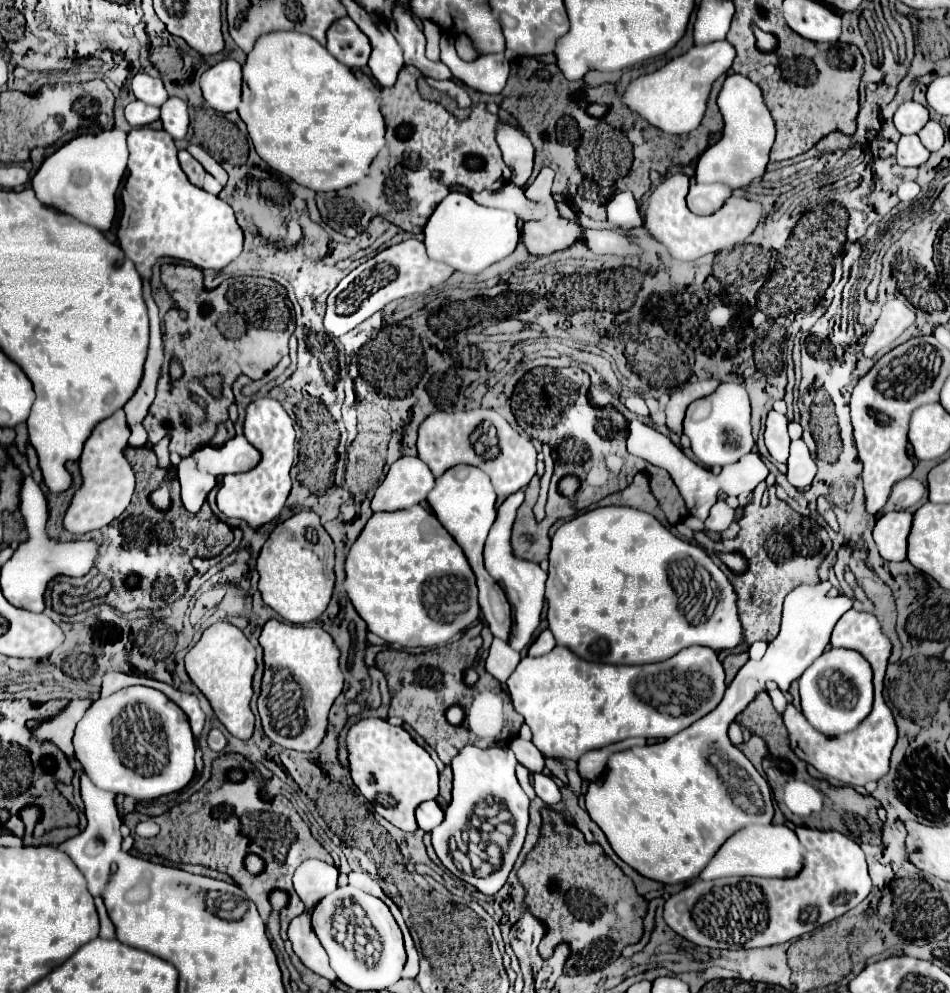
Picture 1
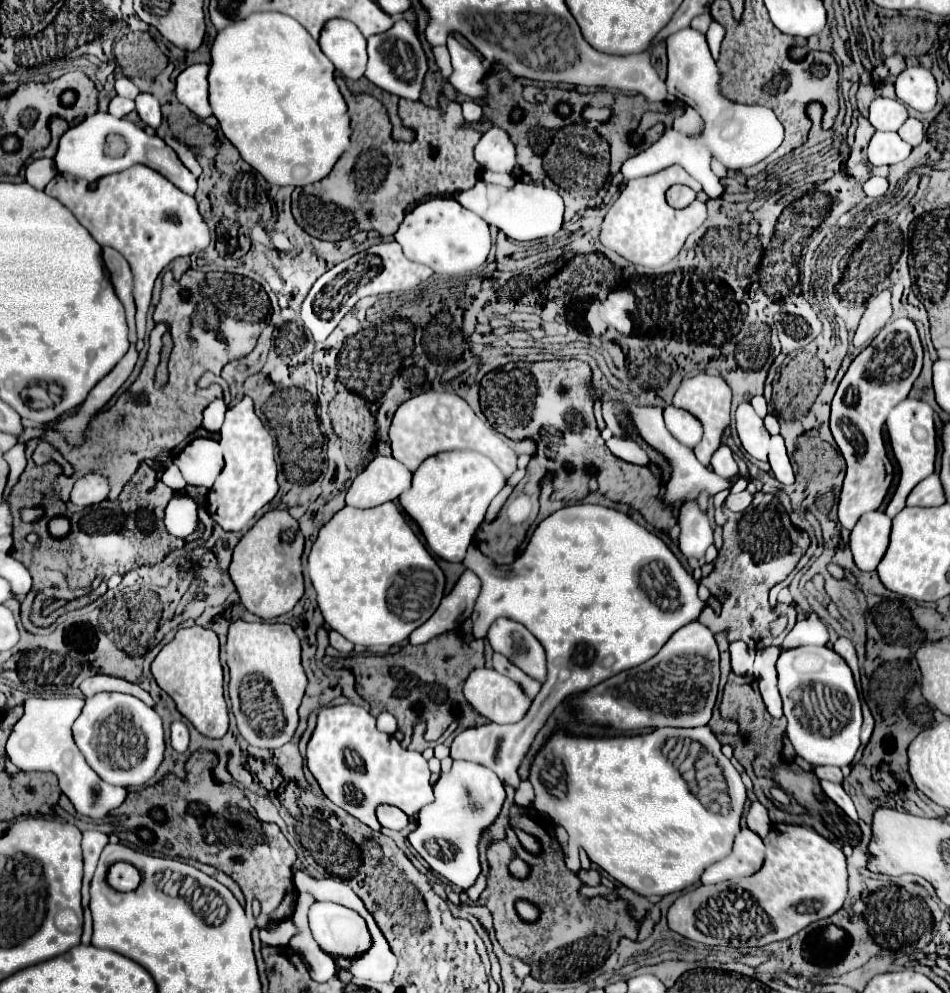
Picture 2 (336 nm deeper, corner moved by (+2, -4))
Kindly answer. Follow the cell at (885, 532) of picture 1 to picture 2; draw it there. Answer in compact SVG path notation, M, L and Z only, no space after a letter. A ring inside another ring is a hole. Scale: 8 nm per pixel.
M881 510L867 512L863 518L859 518L849 536L849 548L859 570L869 572L877 568L889 546L889 534L891 518Z

